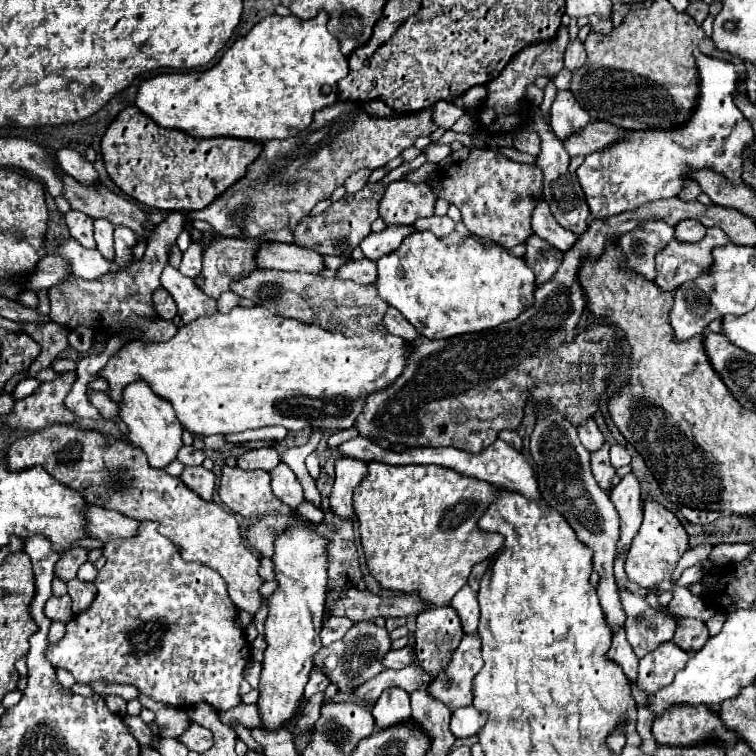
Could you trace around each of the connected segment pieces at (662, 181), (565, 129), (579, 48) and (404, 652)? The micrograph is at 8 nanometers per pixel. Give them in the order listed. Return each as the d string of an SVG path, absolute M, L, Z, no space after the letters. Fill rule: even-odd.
M695 53L695 63L699 73L699 95L689 119L681 127L667 131L627 131L623 139L587 155L577 169L579 183L595 219L607 219L639 209L645 203L677 197L685 189L685 183L693 179L691 173L701 169L713 169L731 185L743 185L743 153L753 145L755 133L733 99L739 85L739 77L733 69L735 65L733 61L701 53Z
M557 91L551 103L551 129L557 133L557 137L565 139L565 135L585 127L589 121L589 113L581 109L569 91Z
M575 37L575 39L569 41L567 51L565 51L565 67L571 69L571 71L575 71L583 63L585 63L585 47L583 47L581 39Z
M405 647L405 649L399 649L399 651L389 651L383 655L381 659L381 665L383 669L403 669L411 663L411 649Z

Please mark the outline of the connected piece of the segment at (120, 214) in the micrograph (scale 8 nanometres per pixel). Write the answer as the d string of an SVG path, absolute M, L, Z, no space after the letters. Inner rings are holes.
M63 171L59 173L61 173L61 183L63 183L63 197L69 201L71 209L83 211L85 215L93 219L105 217L113 221L115 225L125 225L133 229L137 235L143 235L145 231L147 233L153 231L153 225L145 223L145 213L129 199L115 195L103 183L95 183L93 187L89 187L89 185L79 183L71 175L65 175Z

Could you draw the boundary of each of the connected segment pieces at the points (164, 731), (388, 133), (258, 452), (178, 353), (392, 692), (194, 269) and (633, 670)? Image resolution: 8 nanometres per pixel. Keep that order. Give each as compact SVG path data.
M141 695L139 701L141 701L143 707L147 707L147 709L151 709L155 713L155 723L159 727L161 737L179 737L187 729L189 717L187 717L185 711L169 707L169 705L155 703L145 695Z
M335 103L319 109L311 125L297 135L267 141L261 157L249 167L247 177L231 185L205 209L185 213L185 221L195 221L203 213L209 215L203 219L213 223L215 233L241 239L261 239L269 231L281 229L293 231L311 209L319 201L329 199L351 173L385 167L385 163L395 159L403 149L411 147L417 137L425 137L435 129L431 109L423 109L411 117L373 119L355 103Z
M263 447L245 452L237 459L237 466L245 470L273 470L280 463L280 456L275 448Z
M261 305L257 307L251 307L251 309L245 309L245 307L235 307L231 313L223 315L223 313L217 313L217 317L203 317L201 321L193 321L189 325L183 325L173 339L165 341L165 343L153 343L153 345L143 345L141 341L131 341L129 345L125 345L115 357L109 359L109 363L103 367L101 371L101 377L107 379L109 383L109 397L111 401L119 401L119 393L121 389L131 383L131 381L139 381L139 379L145 379L151 389L163 397L165 401L169 401L177 413L177 419L181 421L181 425L185 429L189 429L191 433L195 435L217 435L217 433L241 433L241 431L247 431L247 429L261 429L261 427L267 427L267 425L283 425L285 429L289 431L299 431L299 429L305 429L305 427L315 427L315 429L347 429L347 427L353 427L353 421L357 419L357 415L363 411L365 403L367 403L367 397L371 393L377 393L385 387L389 387L401 373L403 369L407 367L409 363L409 357L411 357L411 345L397 337L397 335L391 335L391 333L375 333L375 335L359 335L359 337L347 337L347 335L341 335L341 333L333 333L333 331L327 331L319 325L309 325L309 323L303 323L303 321L295 321L295 319L287 319L287 317L279 317L279 315L273 315L269 309L263 309Z
M393 687L387 689L385 693L381 693L381 697L375 701L373 709L371 709L375 723L379 729L397 725L405 719L411 717L411 707L409 707L409 693L401 687Z
M191 243L191 247L183 253L179 266L181 273L195 279L201 273L201 257L203 257L203 247L197 243Z
M619 627L619 629L613 633L613 643L611 643L611 649L609 649L609 659L617 661L617 663L623 667L623 671L625 671L625 675L627 675L629 679L635 679L635 677L637 677L637 663L639 663L639 659L637 659L637 655L633 653L631 645L627 643L627 639L625 639L625 629L623 629L623 627Z

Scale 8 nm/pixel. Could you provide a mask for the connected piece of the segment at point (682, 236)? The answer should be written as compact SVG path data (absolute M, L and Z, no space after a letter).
M683 219L675 225L675 239L679 243L697 243L701 237L705 237L705 225L701 225L697 219Z

